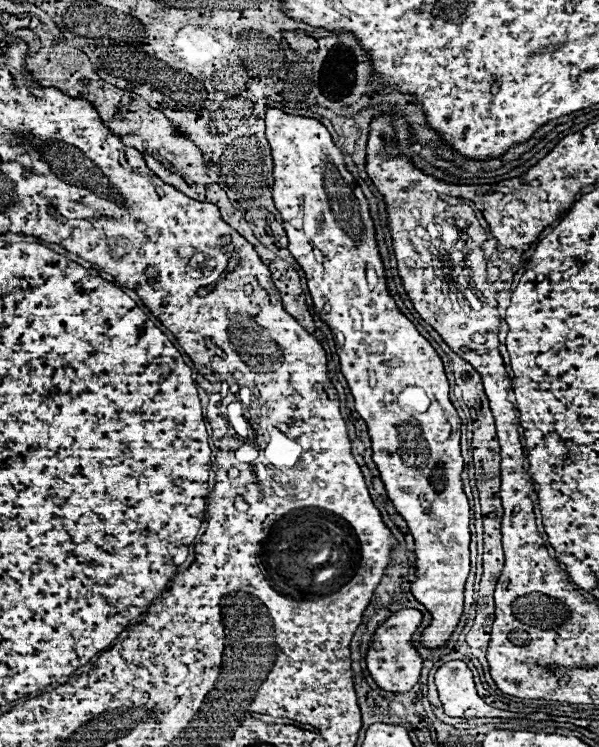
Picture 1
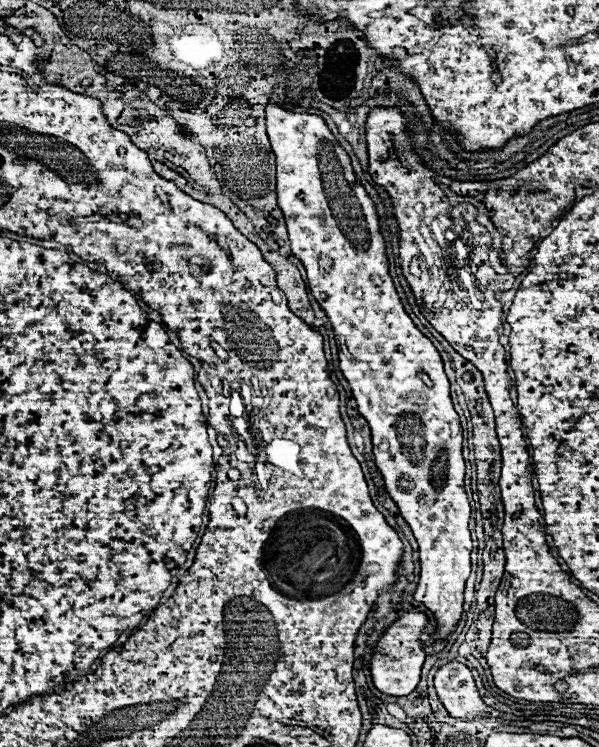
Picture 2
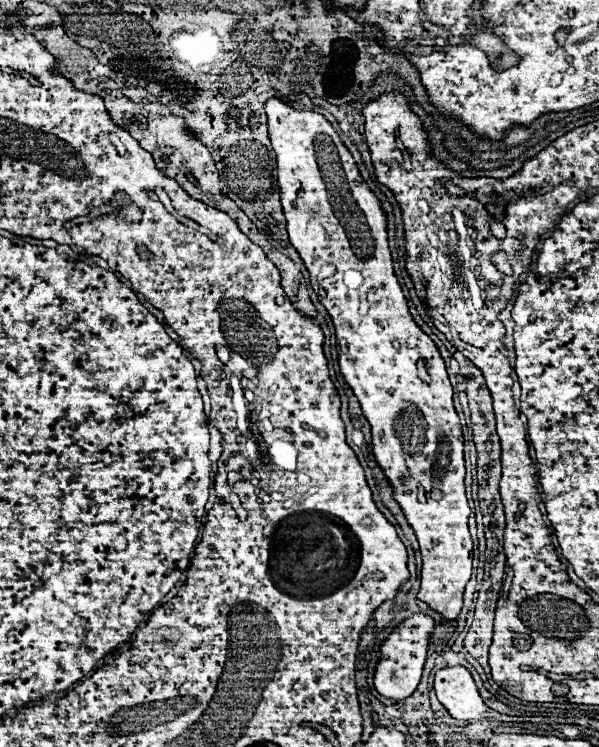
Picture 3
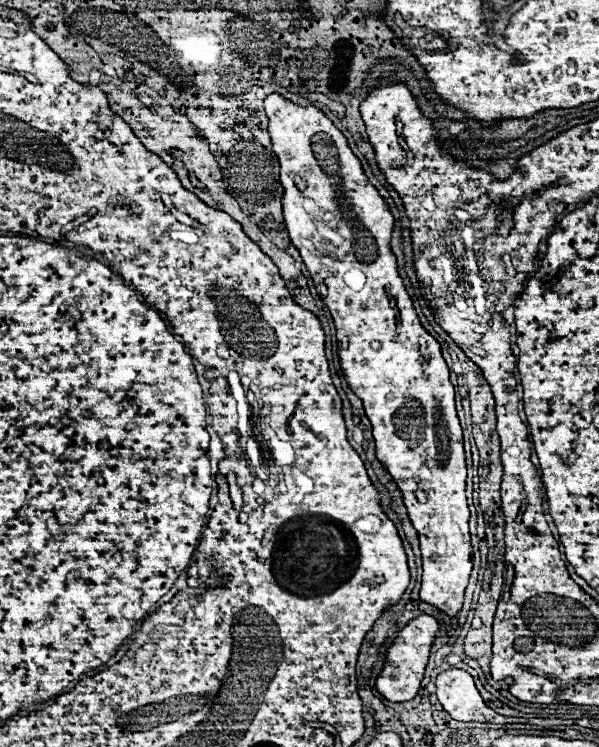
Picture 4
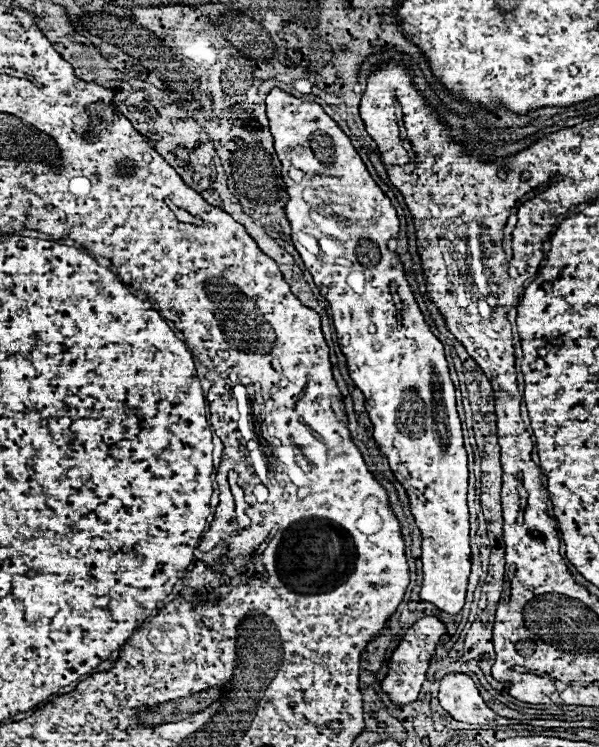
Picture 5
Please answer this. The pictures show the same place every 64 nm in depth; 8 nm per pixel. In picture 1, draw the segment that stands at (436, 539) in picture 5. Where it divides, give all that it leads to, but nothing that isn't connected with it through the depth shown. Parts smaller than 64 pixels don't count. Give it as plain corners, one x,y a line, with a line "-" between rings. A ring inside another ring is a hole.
270,108
266,112
266,138
270,142
270,148
272,148
272,162
274,162
274,188
272,188
272,198
274,198
274,204
276,204
276,210
280,212
282,220
284,220
284,230
286,230
286,236
288,236
288,250
290,254
296,258
296,262
300,264
300,268
304,270
306,274
306,284
308,284
308,290
310,290
310,296
312,296
312,302
314,302
314,312
322,318
322,322
326,322
330,326
330,330
334,334
342,334
344,336
344,342
342,342
342,348
338,348
338,356
340,356
340,368
342,368
342,374
350,386
350,392
354,394
354,400
356,400
356,412
362,416
362,420
368,424
368,434
370,434
370,440
372,440
372,456
374,456
374,462
380,470
380,478
386,486
386,494
388,498
394,502
396,510
400,512
400,516
406,520
408,524
408,530
410,534
414,536
414,556
416,556
416,580
412,582
410,586
410,592
414,594
414,598
426,606
426,610
432,614
432,622
428,628
424,628
424,632
420,634
420,644
424,648
442,648
446,646
446,642
450,640
460,616
462,616
462,608
464,608
464,584
466,584
466,578
468,578
468,572
470,572
470,550
468,550
468,544
470,544
470,532
468,532
468,520
470,520
470,506
468,506
468,498
462,490
462,480
460,480
460,474
462,474
462,468
464,468
464,462
462,462
462,456
460,456
460,418
456,408
452,406
450,398
448,398
448,380
446,380
446,374
444,374
444,366
442,366
442,360
440,356
436,354
436,350
430,346
430,342
420,336
420,332
414,328
414,324
404,316
400,314
400,310
396,308
392,296
388,294
388,288
386,288
386,278
384,278
384,268
382,268
382,260
380,260
380,252
378,252
378,246
376,246
376,238
374,238
374,224
372,224
372,218
370,218
370,212
368,212
368,202
362,194
362,190
358,186
354,186
354,180
346,166
344,166
344,156
342,152
334,146
332,142
332,136
330,132
314,118
304,118
304,116
290,116
290,114
284,114
282,110
276,110
276,108
-
406,386
420,386
424,388
426,396
432,400
428,410
422,412
422,414
410,414
406,412
404,408
398,406
398,394
406,388

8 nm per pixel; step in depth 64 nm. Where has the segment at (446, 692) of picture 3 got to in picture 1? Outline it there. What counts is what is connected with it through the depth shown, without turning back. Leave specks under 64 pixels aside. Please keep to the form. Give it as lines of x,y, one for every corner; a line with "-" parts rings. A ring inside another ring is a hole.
462,660
442,664
436,672
436,686
444,712
452,718
522,718
522,713
488,706
476,694
472,672

